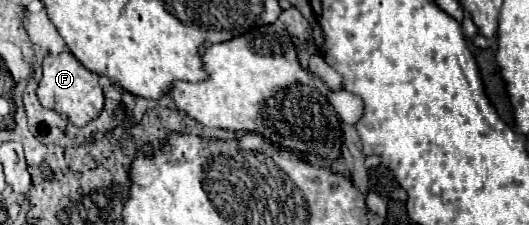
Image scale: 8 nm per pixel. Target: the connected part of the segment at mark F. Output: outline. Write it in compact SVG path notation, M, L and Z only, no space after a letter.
M72 54L46 56L42 62L42 80L38 84L38 100L44 108L66 116L74 126L86 126L100 116L104 106L104 92L98 84L98 76L86 70Z

